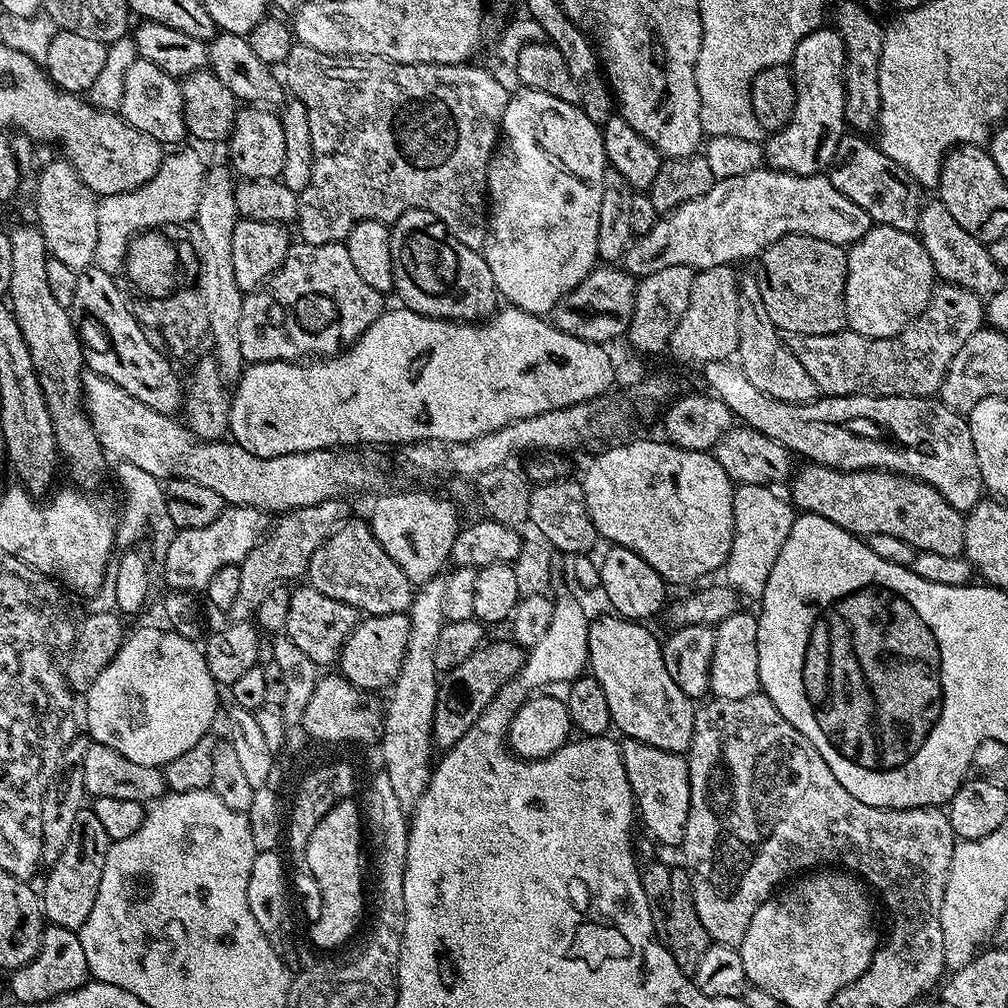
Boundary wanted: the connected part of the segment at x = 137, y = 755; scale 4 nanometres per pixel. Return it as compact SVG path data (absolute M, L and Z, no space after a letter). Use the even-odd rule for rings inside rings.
M140 628L129 640L127 637L113 660L103 665L104 669L88 688L87 735L95 743L110 746L110 750L118 750L118 754L122 754L122 758L130 758L130 762L155 768L178 758L178 754L186 754L186 750L209 735L208 727L216 720L218 691L201 645L195 639L188 639L164 628Z

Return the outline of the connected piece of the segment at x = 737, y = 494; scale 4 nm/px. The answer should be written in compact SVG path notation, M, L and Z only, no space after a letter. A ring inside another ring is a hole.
M736 484L732 494L734 530L730 554L724 563L722 575L725 576L723 579L727 587L736 591L745 601L756 602L764 595L770 570L774 562L778 562L778 554L782 546L786 546L786 538L790 538L792 523L796 521L797 513L793 505L785 497L784 501L776 492L779 491L771 487Z

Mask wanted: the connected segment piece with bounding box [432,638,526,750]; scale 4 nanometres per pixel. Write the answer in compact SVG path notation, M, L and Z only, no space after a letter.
M505 638L481 646L477 652L470 654L470 658L466 658L466 662L462 662L462 666L454 666L454 670L443 673L438 680L440 689L436 695L432 723L435 747L440 750L453 748L462 738L462 734L466 734L466 730L470 730L470 726L478 722L480 713L491 705L498 690L502 690L506 682L515 680L516 675L522 670L525 659L525 649L511 639Z

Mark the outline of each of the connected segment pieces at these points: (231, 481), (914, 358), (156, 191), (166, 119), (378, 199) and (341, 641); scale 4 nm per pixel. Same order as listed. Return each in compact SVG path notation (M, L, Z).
M85 375L84 410L98 434L105 453L117 461L134 462L146 474L154 474L157 478L179 478L193 480L198 486L210 486L217 494L222 494L225 505L259 508L265 513L283 514L293 512L296 508L305 508L321 504L327 500L343 497L344 492L360 492L363 488L372 488L376 484L376 475L380 472L380 464L372 456L363 456L360 450L333 450L319 448L313 452L295 452L281 456L259 456L251 452L243 443L205 442L199 440L183 423L180 424L172 416L164 416L158 410L150 410L134 394L126 394L122 386L110 382L105 376Z
M937 283L932 290L932 297L926 306L926 310L919 318L907 324L897 336L890 338L882 338L881 340L869 340L867 336L860 336L851 330L841 330L834 334L814 334L813 336L797 336L791 341L790 347L794 355L798 358L798 362L802 362L802 367L806 369L806 374L810 374L810 378L814 378L817 389L826 396L926 396L935 397L939 393L946 370L950 366L950 362L954 358L954 354L958 354L958 350L962 350L962 342L966 342L966 338L970 338L970 334L977 332L985 323L986 308L982 303L981 297L975 296L970 290L959 288L957 284Z
M172 150L165 155L163 162L160 163L158 168L158 174L154 176L150 180L150 182L142 185L140 188L135 188L133 192L123 192L122 194L110 194L109 196L99 197L96 209L98 210L98 242L96 243L96 258L94 261L95 267L101 268L102 270L106 270L106 274L110 274L111 276L119 277L121 273L125 271L126 261L128 259L128 244L132 241L132 237L149 230L159 229L160 224L184 224L193 219L196 215L196 211L198 210L198 202L200 201L200 195L202 194L202 186L204 185L204 174L206 171L206 163L204 164L204 160L199 156L196 152L176 152L180 150Z
M137 59L130 70L126 70L126 90L122 98L119 115L126 123L150 134L162 146L176 146L180 139L185 139L184 99L180 89L181 81L166 74L154 66L154 62Z
M296 42L292 52L282 65L282 80L287 91L295 99L306 106L306 114L310 114L310 138L314 158L310 186L299 193L300 209L295 223L300 224L299 239L305 244L338 244L347 241L354 226L363 220L380 220L391 225L409 209L420 209L434 213L449 228L450 234L470 250L481 251L488 237L488 163L492 160L494 149L502 136L504 111L508 105L509 89L504 87L488 72L487 67L475 68L475 63L462 64L396 64L392 60L379 58L349 58L348 56L331 56L322 50L314 50L310 46Z
M311 586L300 588L288 597L288 615L286 634L298 646L306 658L313 660L317 666L335 665L340 659L340 651L350 638L352 631L362 619L361 613L354 606L346 606L346 602L338 602L334 598L326 598Z

